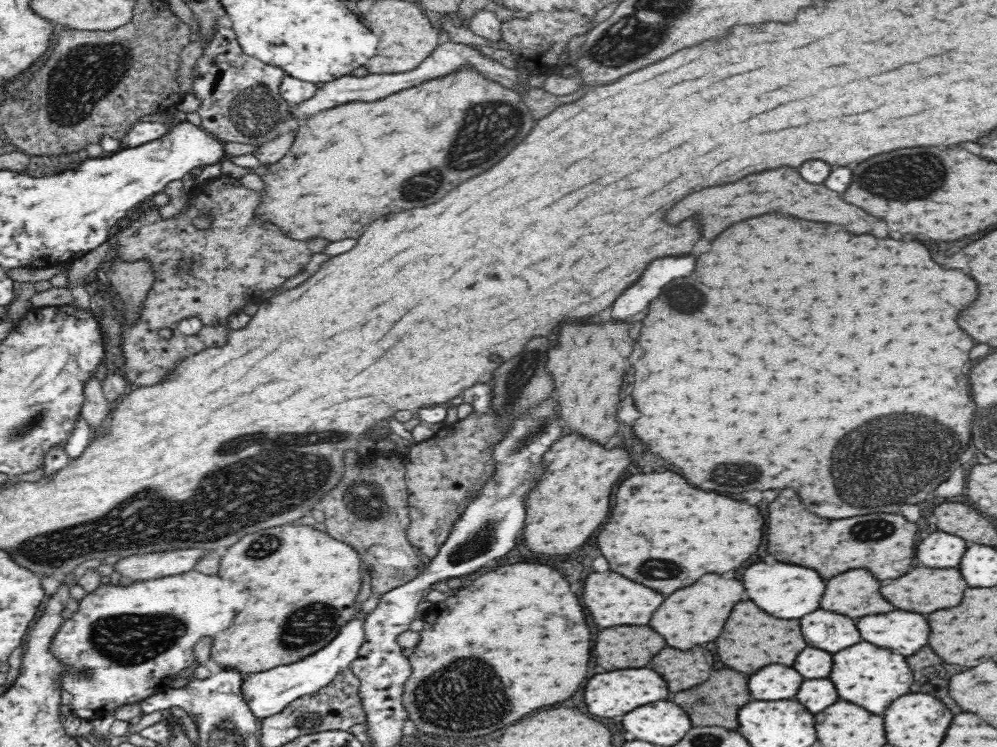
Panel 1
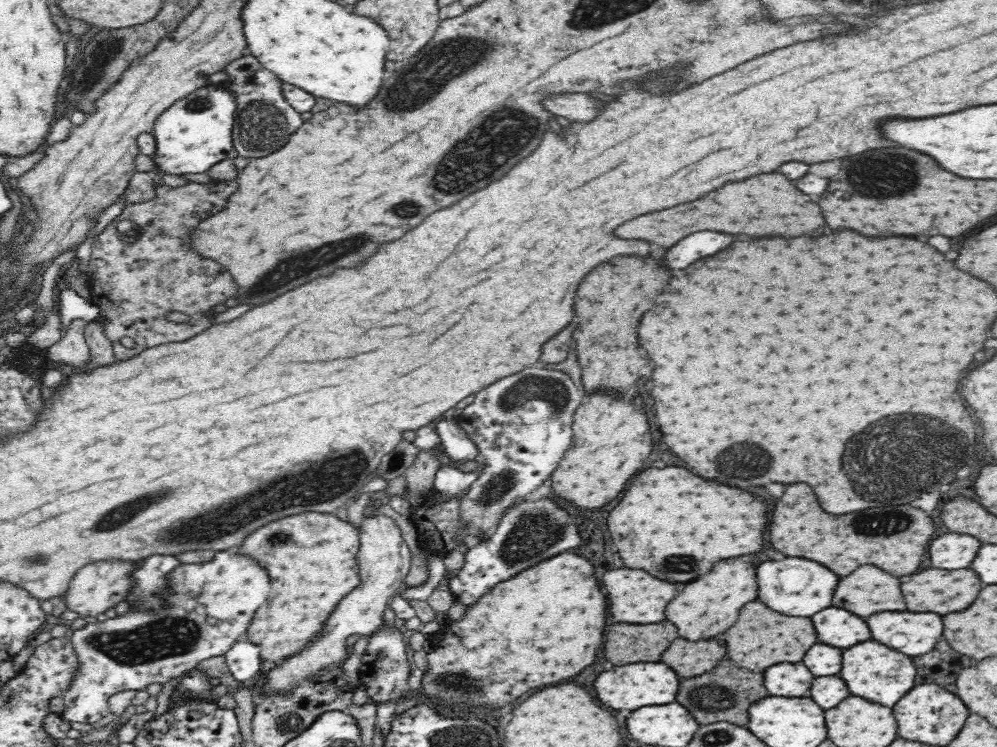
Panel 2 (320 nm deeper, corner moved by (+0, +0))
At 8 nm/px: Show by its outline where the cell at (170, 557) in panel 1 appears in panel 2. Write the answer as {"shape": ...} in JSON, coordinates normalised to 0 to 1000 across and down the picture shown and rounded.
{"shape":[[[94,752],[84,758],[78,768],[74,768],[70,787],[64,798],[65,810],[72,819],[78,821],[78,826],[98,825],[99,822],[111,822],[114,813],[126,801],[132,778],[130,778],[130,763],[134,760],[132,752]]]}

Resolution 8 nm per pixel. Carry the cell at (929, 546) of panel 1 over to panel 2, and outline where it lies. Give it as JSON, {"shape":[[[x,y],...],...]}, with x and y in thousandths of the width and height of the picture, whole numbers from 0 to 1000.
{"shape":[[[947,715],[933,726],[933,752],[937,760],[971,760],[983,736],[983,726],[971,715]]]}

